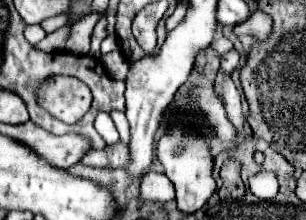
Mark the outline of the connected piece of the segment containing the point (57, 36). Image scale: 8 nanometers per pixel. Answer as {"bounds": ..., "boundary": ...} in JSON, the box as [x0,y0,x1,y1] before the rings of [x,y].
{"bounds":[36,27,70,53],"boundary":[[[62,27],[62,29],[58,29],[58,31],[46,35],[36,47],[42,49],[42,51],[46,51],[46,53],[60,51],[60,49],[64,49],[64,43],[66,43],[66,37],[68,37],[68,31],[70,31],[70,27]]]}

